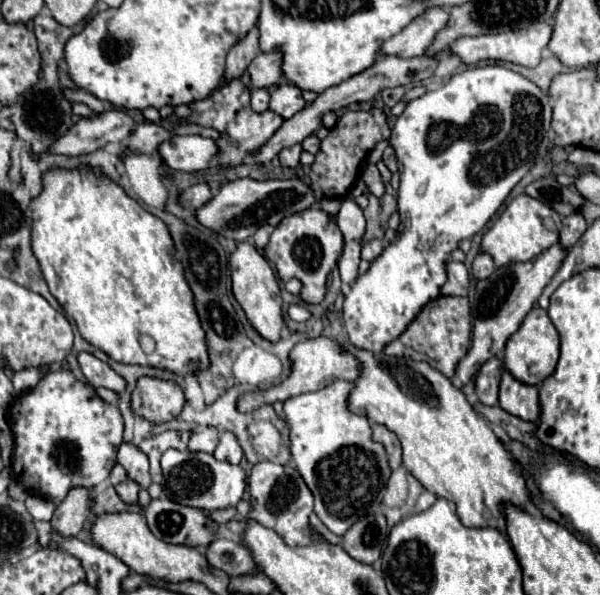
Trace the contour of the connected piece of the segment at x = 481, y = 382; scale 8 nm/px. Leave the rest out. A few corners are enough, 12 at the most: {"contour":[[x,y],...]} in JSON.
{"contour":[[501,359],[485,361],[475,377],[483,405],[497,405]]}

